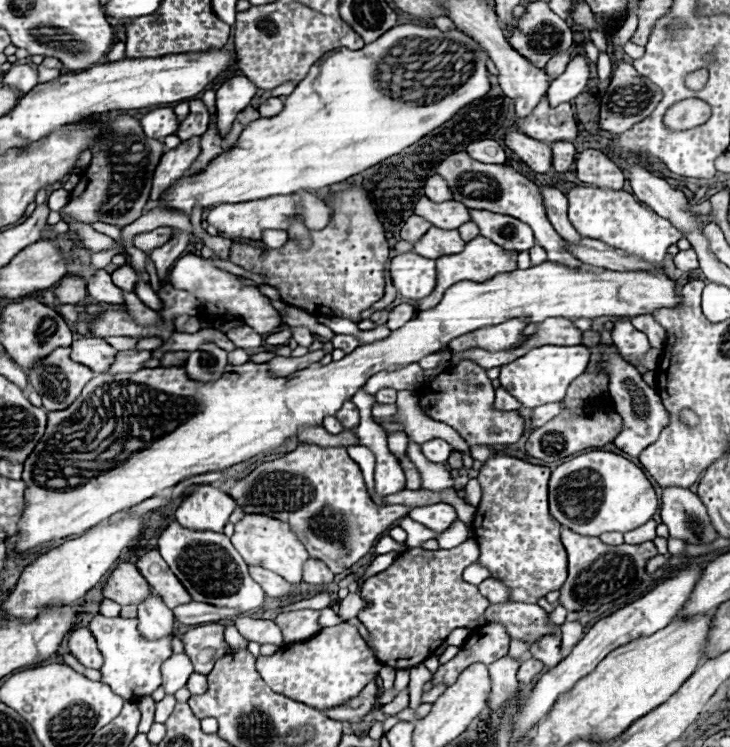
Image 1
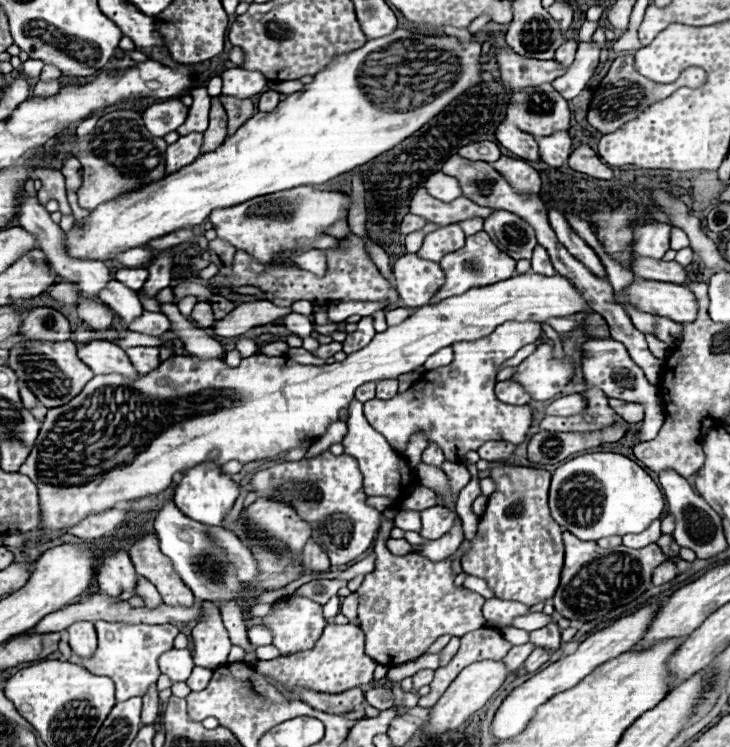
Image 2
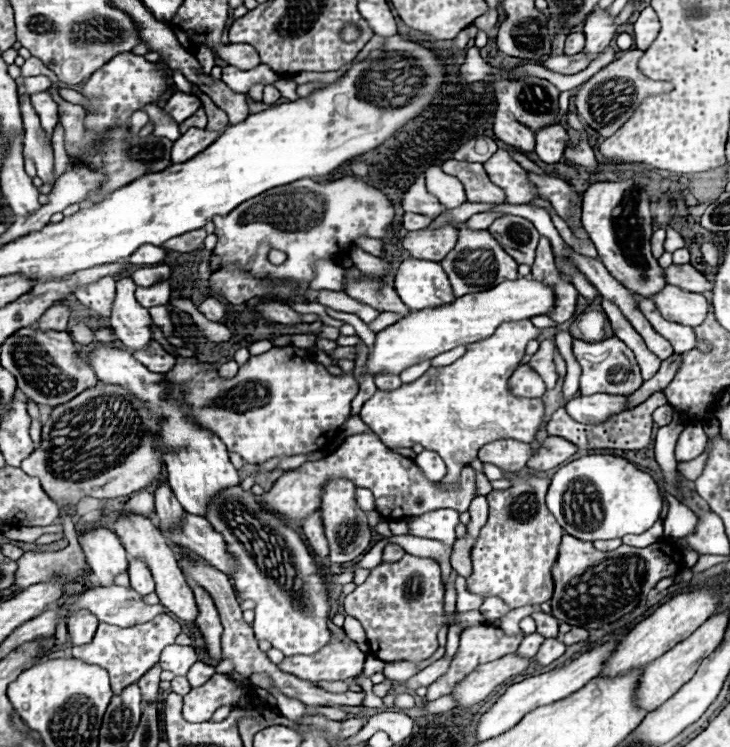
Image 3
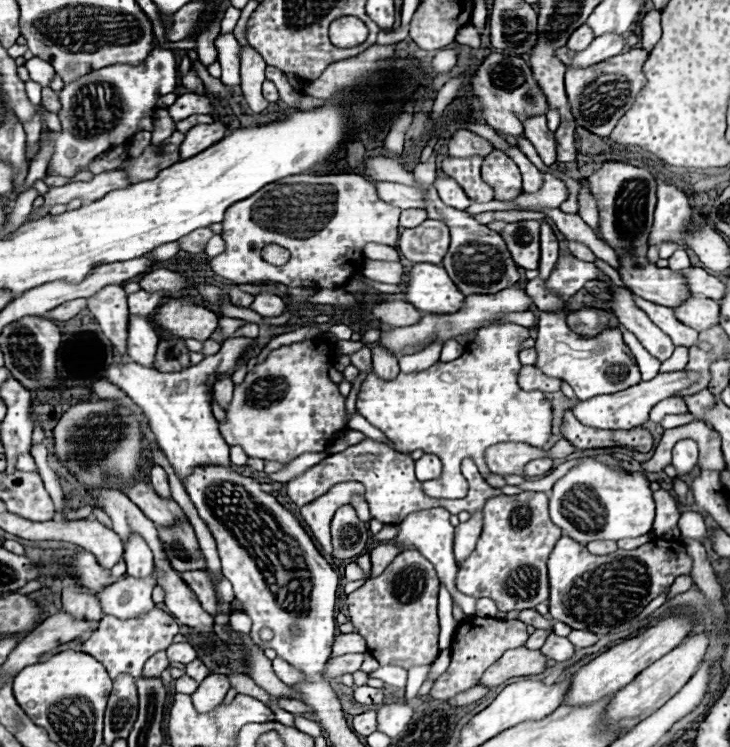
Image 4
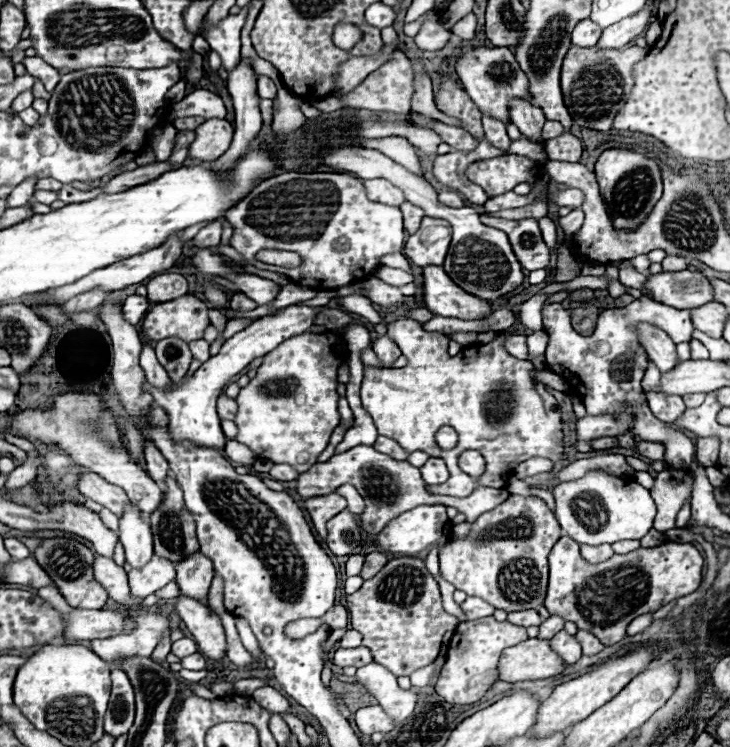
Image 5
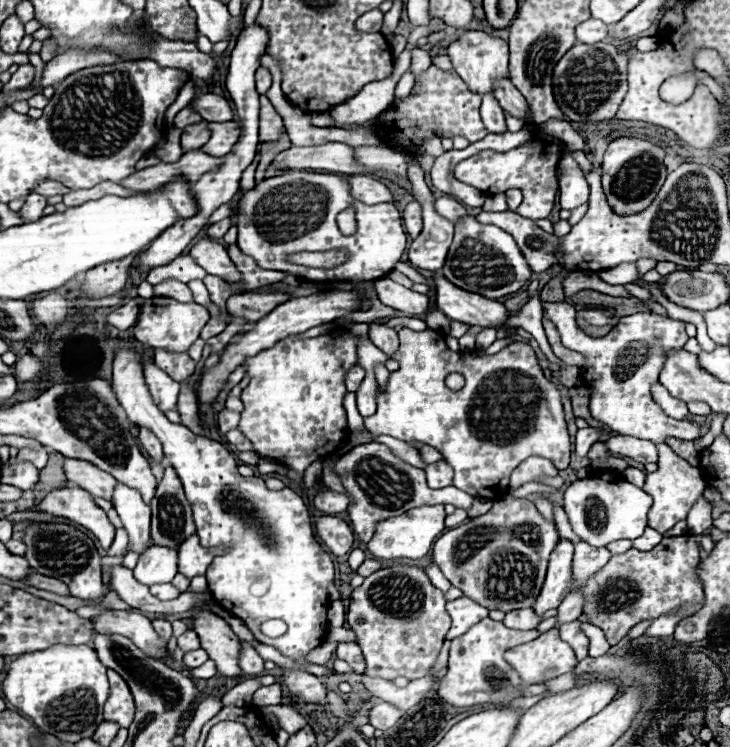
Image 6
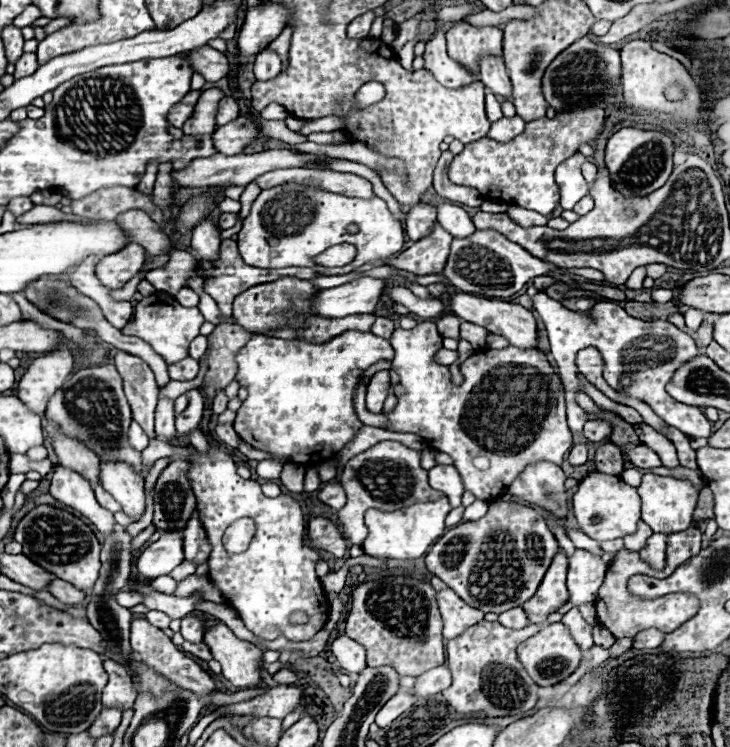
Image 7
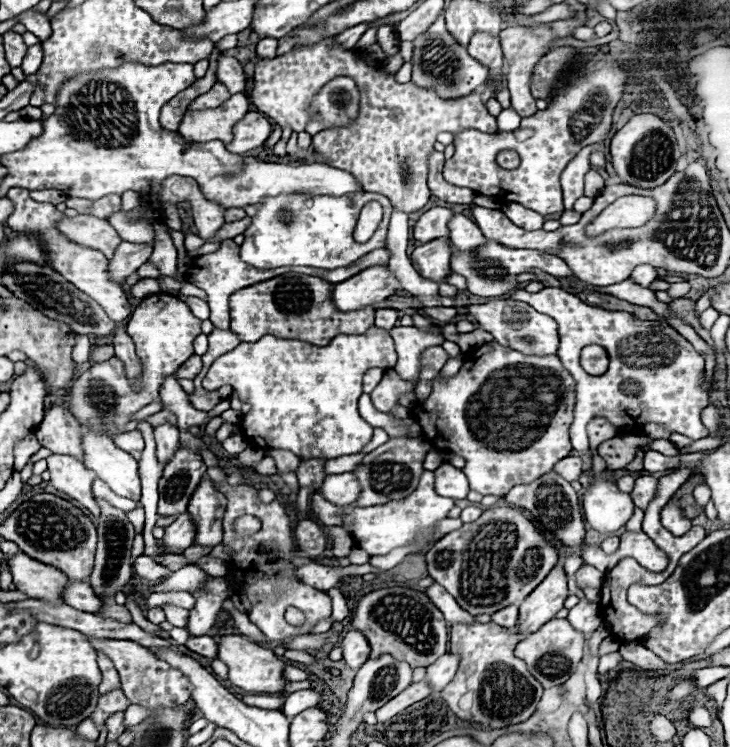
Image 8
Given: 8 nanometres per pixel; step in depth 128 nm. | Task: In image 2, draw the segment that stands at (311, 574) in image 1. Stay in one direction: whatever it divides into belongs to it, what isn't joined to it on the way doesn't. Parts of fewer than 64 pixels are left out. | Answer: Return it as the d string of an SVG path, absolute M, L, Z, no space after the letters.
M310 538L304 546L304 552L302 552L302 566L308 570L308 572L326 572L330 568L330 560L328 560L328 554L320 548L320 544Z

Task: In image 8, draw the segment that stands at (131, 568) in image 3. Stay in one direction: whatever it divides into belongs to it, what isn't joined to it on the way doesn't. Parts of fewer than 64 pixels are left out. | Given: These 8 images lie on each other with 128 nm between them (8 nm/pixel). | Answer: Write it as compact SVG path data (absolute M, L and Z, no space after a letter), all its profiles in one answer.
M98 432L82 434L84 464L90 466L100 480L104 480L118 496L140 500L138 462L120 450L110 436Z

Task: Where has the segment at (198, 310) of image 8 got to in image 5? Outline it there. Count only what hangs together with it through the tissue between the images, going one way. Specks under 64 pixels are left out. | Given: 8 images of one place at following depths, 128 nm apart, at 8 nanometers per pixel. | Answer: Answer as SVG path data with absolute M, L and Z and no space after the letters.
M160 274L152 278L146 284L146 288L148 288L148 300L152 304L168 302L188 294L188 280L182 274Z

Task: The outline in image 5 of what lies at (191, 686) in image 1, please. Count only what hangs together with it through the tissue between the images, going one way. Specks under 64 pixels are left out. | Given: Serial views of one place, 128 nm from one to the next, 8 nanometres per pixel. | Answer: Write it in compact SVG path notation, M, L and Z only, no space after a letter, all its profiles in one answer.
M196 652L196 654L190 654L190 656L182 658L182 668L186 668L186 670L202 670L202 668L206 668L206 660L204 660L204 656L200 652Z

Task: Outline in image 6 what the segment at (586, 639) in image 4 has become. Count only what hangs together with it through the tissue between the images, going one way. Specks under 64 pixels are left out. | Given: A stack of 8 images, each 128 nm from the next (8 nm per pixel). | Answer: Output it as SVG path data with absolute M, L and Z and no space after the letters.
M582 624L582 632L590 638L590 656L596 658L596 656L602 656L602 654L608 652L610 644L608 644L604 632L598 626L594 626L594 624Z

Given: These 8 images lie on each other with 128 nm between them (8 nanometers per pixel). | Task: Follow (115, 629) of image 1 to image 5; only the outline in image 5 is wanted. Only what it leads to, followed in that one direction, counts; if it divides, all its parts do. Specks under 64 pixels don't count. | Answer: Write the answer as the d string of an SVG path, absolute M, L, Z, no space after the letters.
M142 610L134 616L136 628L130 634L118 634L114 638L102 638L92 642L92 650L106 662L128 656L152 656L164 630L168 630L168 620L162 614Z

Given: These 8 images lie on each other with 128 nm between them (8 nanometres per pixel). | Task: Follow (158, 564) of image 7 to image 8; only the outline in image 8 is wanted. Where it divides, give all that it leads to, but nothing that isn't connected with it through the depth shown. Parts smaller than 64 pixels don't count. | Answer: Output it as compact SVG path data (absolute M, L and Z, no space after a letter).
M188 512L180 514L176 518L176 522L166 528L166 536L162 538L162 546L174 554L180 554L184 548L194 544L194 538L196 538L194 526L196 526L196 522Z

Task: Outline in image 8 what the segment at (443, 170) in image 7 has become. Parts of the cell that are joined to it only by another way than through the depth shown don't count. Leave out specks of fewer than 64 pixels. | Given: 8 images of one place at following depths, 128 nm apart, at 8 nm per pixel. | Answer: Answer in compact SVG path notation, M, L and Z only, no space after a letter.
M430 152L430 166L428 166L428 186L432 196L450 202L450 204L472 204L474 200L474 190L470 188L458 188L448 184L442 178L442 166L444 166L444 154L442 152Z

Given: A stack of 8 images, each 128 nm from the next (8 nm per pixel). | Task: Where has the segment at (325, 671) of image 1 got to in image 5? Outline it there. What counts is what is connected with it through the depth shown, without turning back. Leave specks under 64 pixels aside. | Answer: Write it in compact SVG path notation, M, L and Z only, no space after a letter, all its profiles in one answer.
M358 646L358 648L338 648L334 652L334 664L344 668L344 666L366 666L372 662L372 656L370 656L370 650L366 650L364 646Z

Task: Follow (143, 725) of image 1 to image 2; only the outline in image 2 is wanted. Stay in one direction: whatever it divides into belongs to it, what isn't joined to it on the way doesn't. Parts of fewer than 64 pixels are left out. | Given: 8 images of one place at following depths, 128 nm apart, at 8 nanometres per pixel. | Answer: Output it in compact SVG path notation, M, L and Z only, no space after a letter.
M150 686L148 692L142 696L144 706L142 706L142 724L154 724L160 712L160 702L158 702L158 690L156 686Z

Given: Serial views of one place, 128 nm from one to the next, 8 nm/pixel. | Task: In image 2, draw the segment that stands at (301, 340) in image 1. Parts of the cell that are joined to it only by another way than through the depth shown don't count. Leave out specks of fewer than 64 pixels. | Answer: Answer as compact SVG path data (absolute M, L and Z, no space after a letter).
M290 312L282 322L284 322L284 326L286 326L292 334L296 334L296 336L300 336L300 338L310 336L310 332L312 332L312 320L310 320L310 316L306 316L306 314Z

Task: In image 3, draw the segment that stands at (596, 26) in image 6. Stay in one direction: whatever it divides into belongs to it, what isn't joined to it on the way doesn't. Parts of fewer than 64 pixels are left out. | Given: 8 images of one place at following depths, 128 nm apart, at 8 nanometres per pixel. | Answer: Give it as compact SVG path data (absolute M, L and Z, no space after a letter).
M572 32L572 34L568 34L568 38L566 38L566 48L564 48L564 54L572 56L572 54L578 54L578 52L582 52L582 50L584 50L584 42L586 42L586 38L584 38L584 32Z

